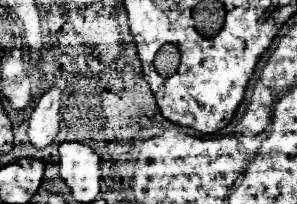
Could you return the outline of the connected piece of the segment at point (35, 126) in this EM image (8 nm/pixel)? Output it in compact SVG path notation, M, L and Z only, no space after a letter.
M50 88L38 100L30 120L28 138L36 148L46 148L54 142L60 126L60 88Z

